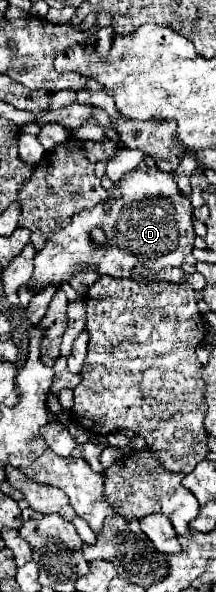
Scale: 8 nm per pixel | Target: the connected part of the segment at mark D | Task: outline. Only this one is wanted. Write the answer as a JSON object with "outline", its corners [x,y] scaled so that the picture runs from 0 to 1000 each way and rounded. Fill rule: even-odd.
{"outline":[[[671,265],[634,285],[579,292],[551,306],[569,323],[560,336],[505,336],[514,360],[477,356],[477,346],[394,353],[338,363],[310,383],[236,390],[218,414],[162,431],[162,461],[144,485],[190,492],[227,478],[282,481],[319,475],[366,451],[440,451],[468,465],[532,471],[606,471],[625,448],[662,448],[699,461],[736,461],[764,451],[838,451],[856,434],[894,424],[894,350],[866,333],[819,319],[810,296],[727,285],[699,265]],[[468,380],[495,397],[495,417],[440,417],[412,400],[431,383]]]}

